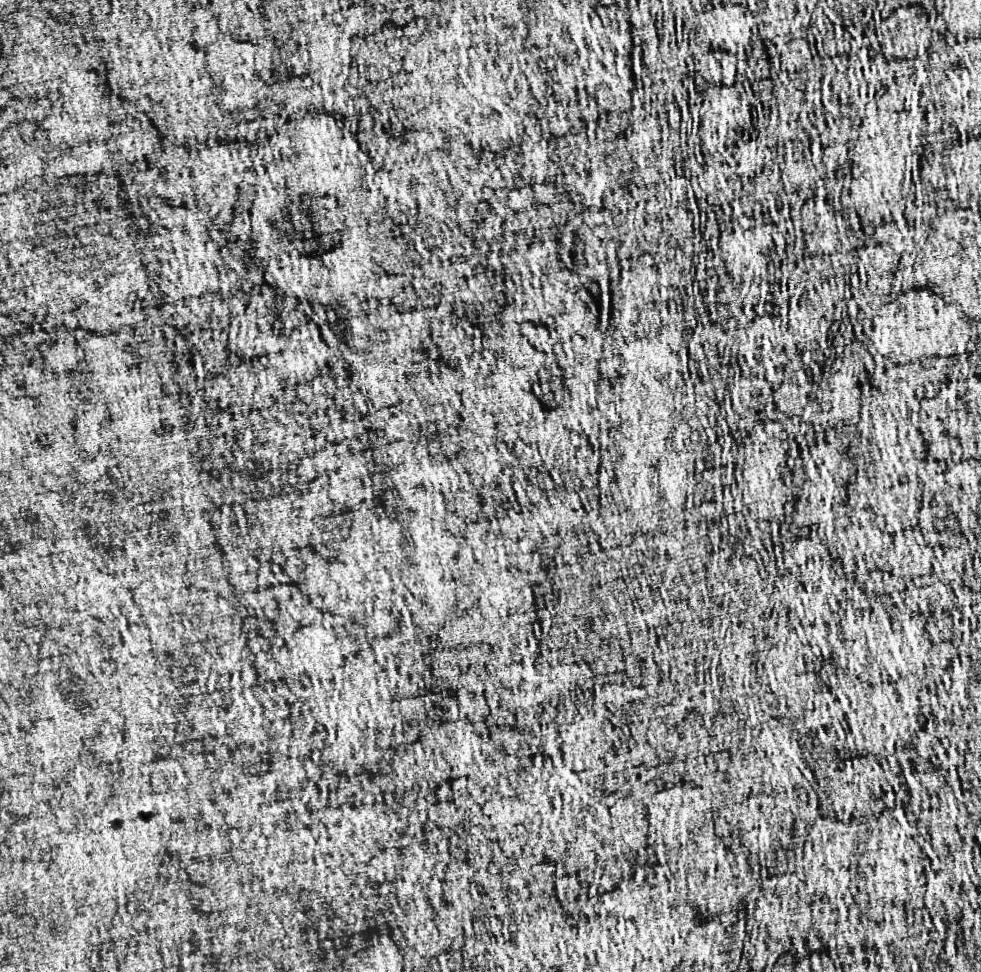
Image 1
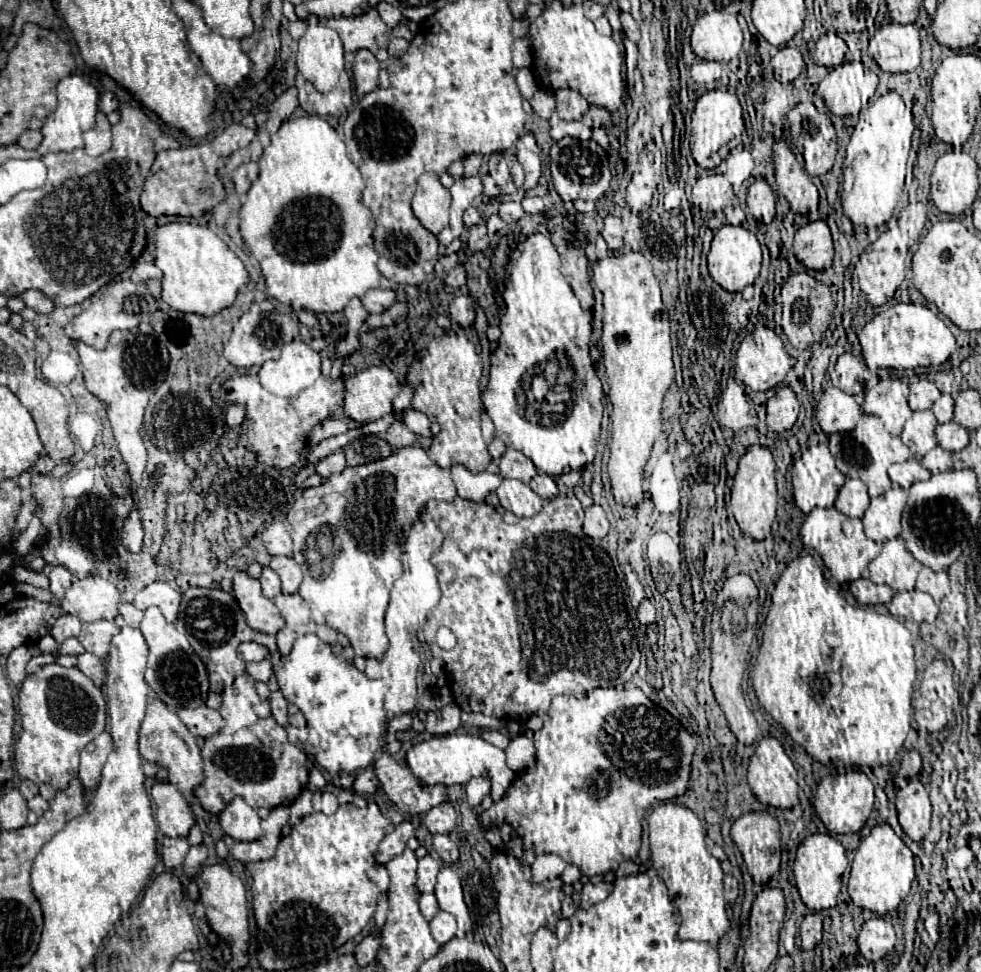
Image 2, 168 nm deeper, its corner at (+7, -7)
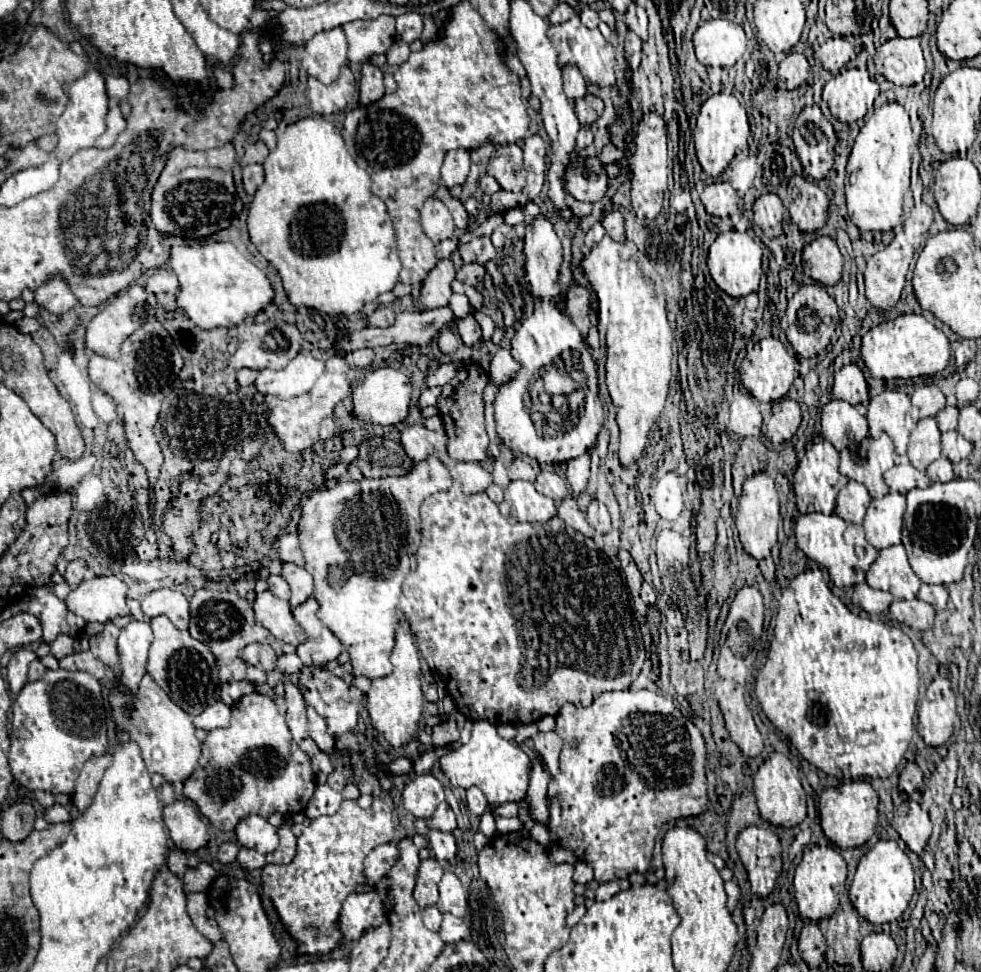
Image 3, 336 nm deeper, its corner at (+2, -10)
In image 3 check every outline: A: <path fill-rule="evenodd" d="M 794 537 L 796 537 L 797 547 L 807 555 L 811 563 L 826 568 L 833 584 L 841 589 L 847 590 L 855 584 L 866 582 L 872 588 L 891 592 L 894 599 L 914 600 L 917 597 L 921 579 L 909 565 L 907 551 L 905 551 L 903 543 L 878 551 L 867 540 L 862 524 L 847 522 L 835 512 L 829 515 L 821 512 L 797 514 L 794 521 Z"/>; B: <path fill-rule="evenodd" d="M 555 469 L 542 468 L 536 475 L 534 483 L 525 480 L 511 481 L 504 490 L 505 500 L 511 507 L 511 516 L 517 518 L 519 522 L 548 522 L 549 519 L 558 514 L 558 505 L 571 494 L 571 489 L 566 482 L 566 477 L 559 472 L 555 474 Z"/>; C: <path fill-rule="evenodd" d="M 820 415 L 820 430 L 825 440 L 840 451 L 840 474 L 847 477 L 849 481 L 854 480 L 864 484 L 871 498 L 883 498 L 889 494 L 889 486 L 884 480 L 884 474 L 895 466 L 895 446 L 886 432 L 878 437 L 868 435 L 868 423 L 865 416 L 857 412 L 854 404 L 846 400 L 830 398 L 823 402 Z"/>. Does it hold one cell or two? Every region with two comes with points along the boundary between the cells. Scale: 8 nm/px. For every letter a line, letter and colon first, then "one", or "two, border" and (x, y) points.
A: two, border (879, 551), (866, 570), (866, 581)
B: two, border (534, 483), (534, 487), (540, 493), (549, 497), (557, 505)
C: two, border (868, 435), (860, 441), (851, 443), (839, 450)

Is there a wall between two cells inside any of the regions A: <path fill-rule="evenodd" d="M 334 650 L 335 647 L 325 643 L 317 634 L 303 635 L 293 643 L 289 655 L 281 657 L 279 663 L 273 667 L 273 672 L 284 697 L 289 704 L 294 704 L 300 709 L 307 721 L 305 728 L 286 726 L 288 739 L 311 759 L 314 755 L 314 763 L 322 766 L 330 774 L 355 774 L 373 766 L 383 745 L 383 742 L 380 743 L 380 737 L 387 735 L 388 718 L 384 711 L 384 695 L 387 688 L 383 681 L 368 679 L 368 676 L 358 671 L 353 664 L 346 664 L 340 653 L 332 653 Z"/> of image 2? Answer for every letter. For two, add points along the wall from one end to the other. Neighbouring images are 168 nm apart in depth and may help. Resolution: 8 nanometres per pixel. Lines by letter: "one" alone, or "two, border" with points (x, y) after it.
A: one

